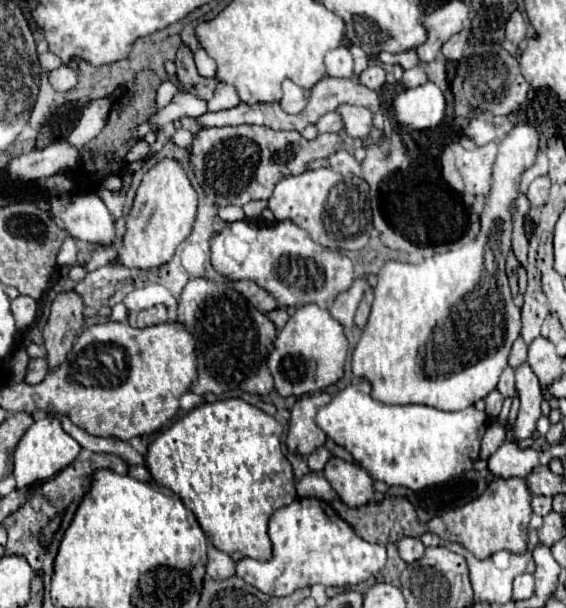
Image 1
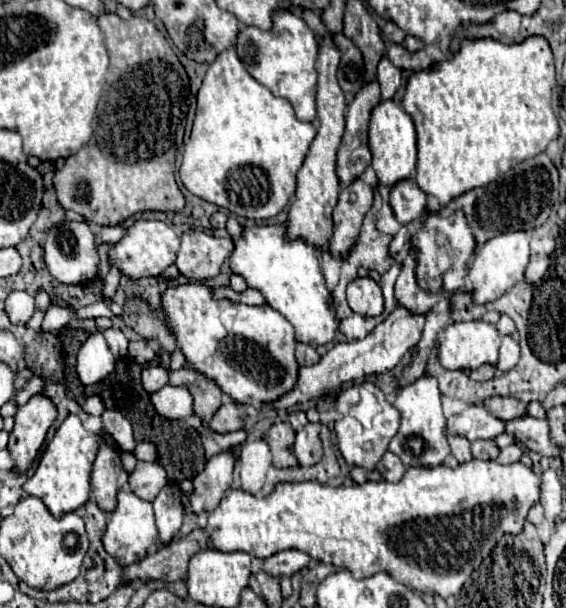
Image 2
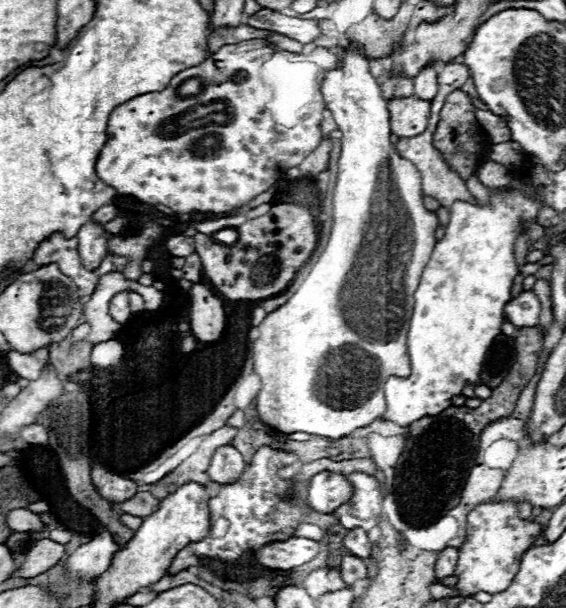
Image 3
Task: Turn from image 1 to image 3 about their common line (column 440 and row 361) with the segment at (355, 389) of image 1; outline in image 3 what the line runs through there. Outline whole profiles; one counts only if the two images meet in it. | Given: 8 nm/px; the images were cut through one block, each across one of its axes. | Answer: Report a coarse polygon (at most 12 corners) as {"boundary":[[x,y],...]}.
{"boundary":[[456,202],[414,292],[398,426],[480,382],[540,204]]}

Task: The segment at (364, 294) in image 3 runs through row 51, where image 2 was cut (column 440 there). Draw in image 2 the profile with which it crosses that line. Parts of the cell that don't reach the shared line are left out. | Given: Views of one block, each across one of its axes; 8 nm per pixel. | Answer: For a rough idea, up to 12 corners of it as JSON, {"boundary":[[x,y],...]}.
{"boundary":[[484,320],[440,332],[448,370],[496,366],[500,334]]}

